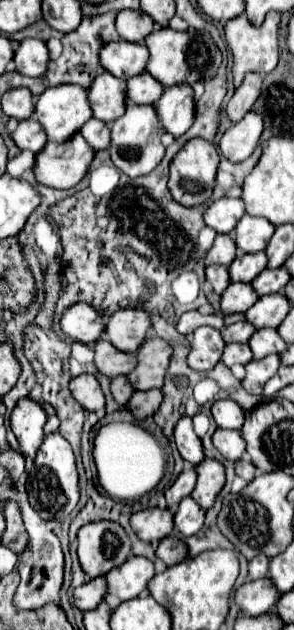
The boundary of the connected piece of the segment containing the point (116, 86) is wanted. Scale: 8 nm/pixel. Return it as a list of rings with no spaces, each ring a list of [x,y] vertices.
[[[103,73],[93,79],[91,87],[87,89],[89,105],[93,109],[93,117],[111,123],[123,115],[125,109],[125,93],[123,93],[123,79],[113,77],[111,73]]]

